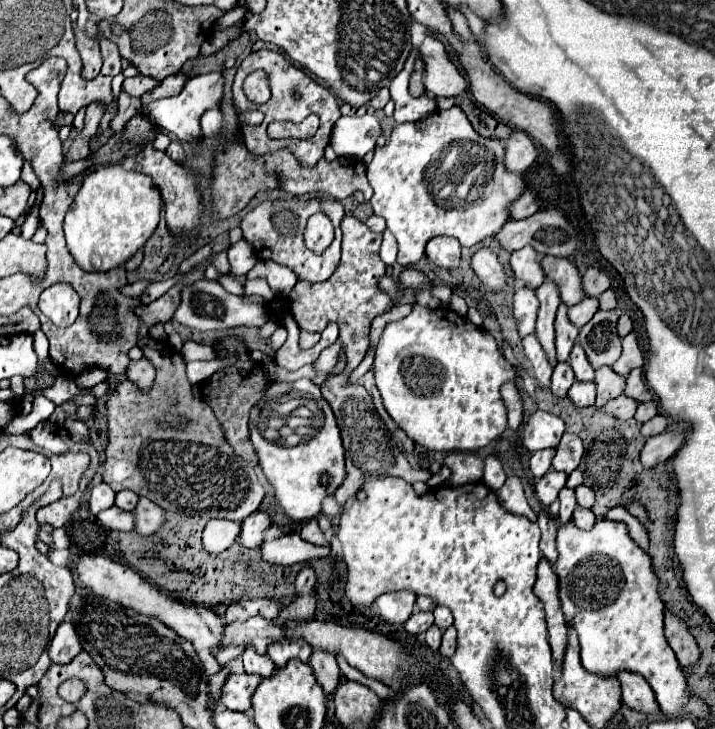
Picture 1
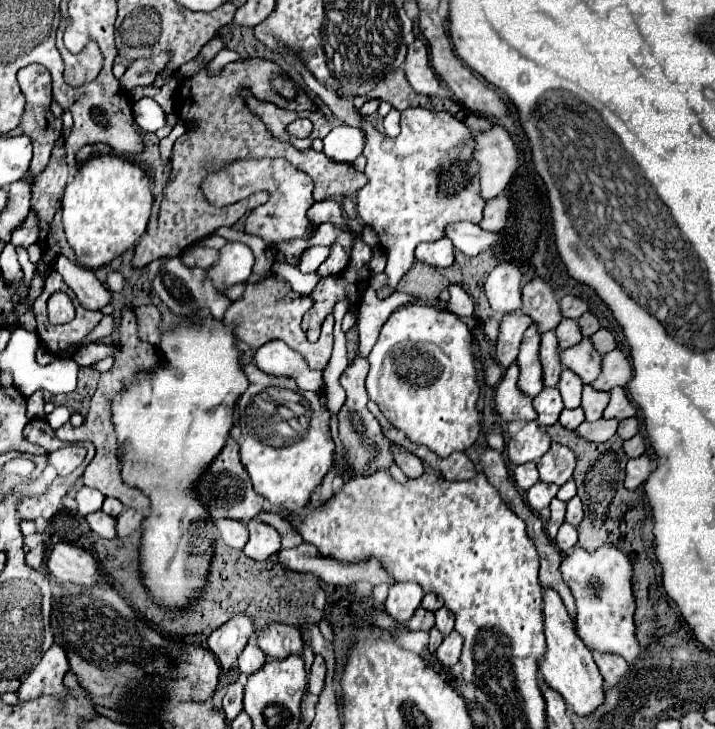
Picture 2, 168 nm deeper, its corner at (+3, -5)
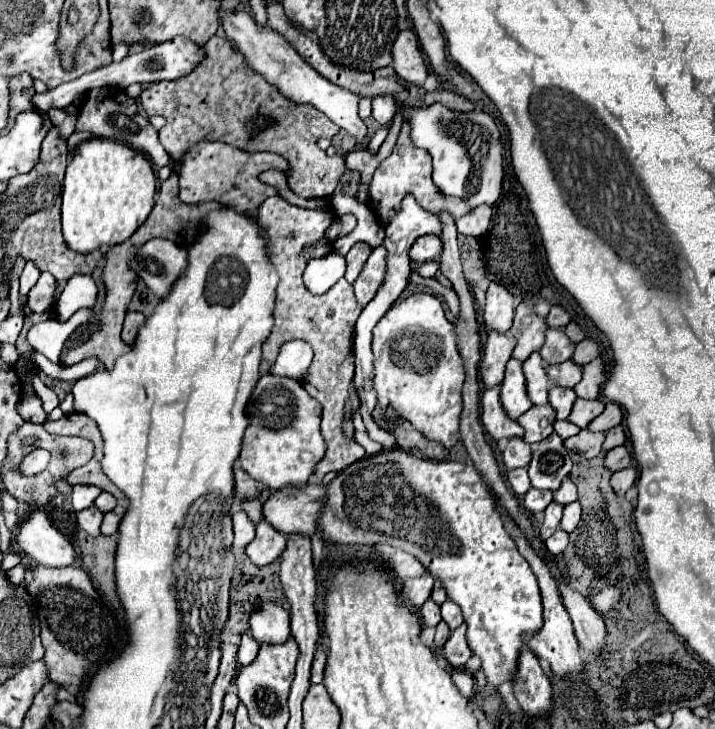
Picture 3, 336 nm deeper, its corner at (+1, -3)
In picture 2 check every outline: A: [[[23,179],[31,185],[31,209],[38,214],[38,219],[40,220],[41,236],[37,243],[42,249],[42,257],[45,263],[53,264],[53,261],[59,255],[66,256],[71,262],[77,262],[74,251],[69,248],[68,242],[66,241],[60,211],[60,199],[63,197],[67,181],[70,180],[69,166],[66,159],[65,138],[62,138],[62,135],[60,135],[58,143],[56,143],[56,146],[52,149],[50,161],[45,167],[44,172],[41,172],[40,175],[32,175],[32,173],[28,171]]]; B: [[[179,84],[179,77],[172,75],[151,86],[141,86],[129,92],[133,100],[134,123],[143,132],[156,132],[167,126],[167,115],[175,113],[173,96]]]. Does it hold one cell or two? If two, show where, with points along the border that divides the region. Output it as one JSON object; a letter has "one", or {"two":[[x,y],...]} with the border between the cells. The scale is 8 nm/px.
{"A":"one","B":{"two":[[133,100],[141,96],[149,96],[167,114]]}}

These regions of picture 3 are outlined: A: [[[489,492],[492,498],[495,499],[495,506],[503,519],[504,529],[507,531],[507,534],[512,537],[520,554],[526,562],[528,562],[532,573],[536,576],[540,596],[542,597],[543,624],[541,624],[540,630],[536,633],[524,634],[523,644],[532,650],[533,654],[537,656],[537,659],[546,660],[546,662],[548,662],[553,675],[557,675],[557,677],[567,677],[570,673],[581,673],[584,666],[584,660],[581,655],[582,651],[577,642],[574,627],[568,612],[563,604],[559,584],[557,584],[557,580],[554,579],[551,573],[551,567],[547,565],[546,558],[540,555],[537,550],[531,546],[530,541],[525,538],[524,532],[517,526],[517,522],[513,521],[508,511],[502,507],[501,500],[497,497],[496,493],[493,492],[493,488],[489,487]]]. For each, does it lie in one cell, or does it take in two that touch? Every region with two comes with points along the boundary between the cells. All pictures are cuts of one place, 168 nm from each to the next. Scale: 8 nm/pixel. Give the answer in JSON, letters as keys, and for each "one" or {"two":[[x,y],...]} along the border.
{"A":"one"}

